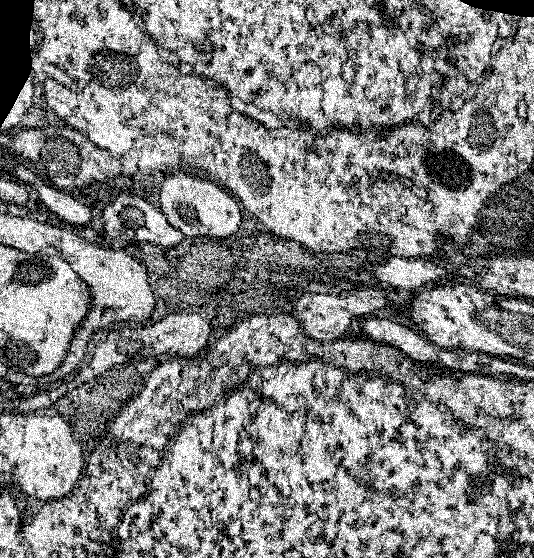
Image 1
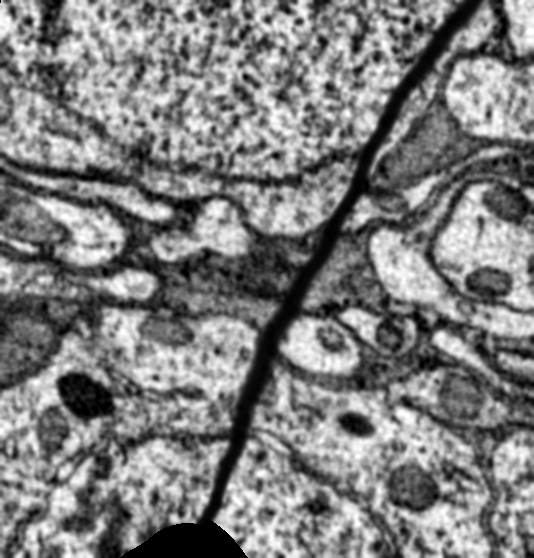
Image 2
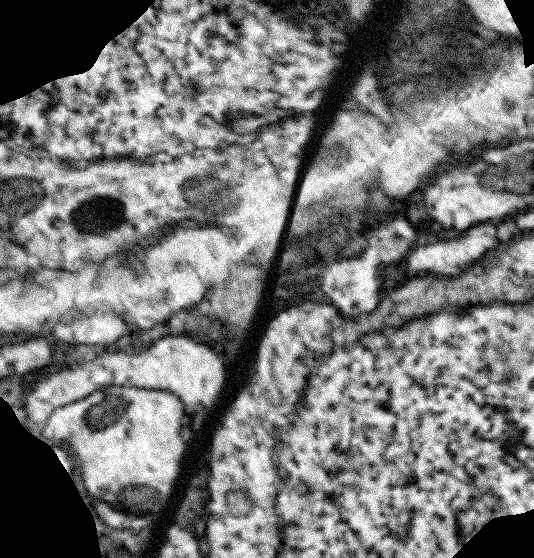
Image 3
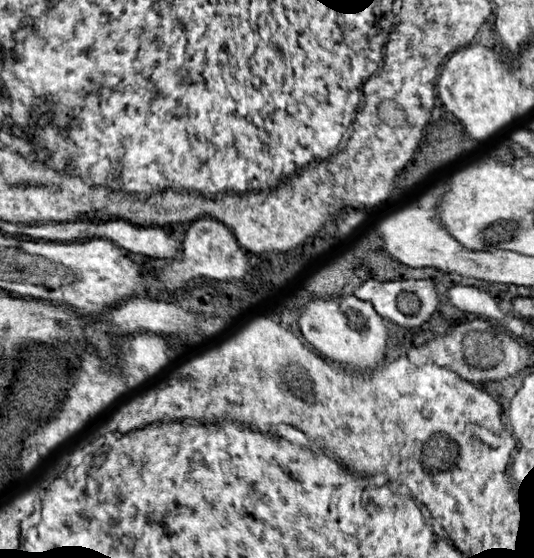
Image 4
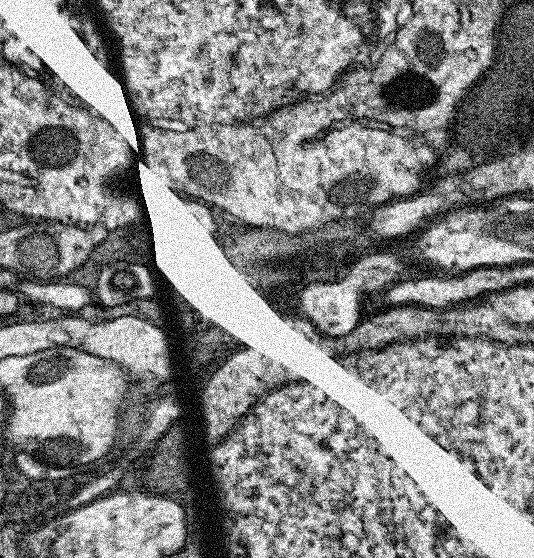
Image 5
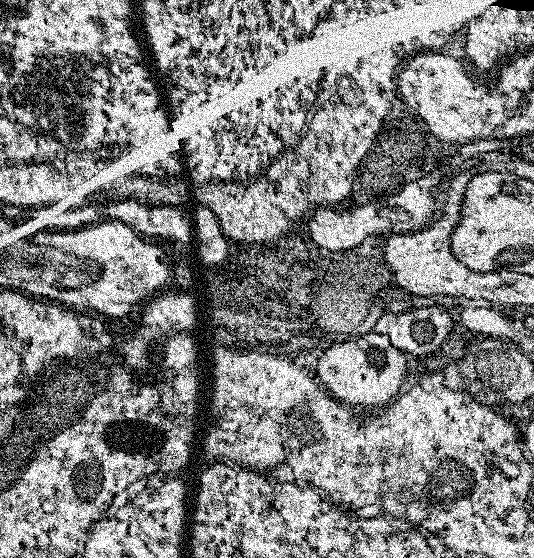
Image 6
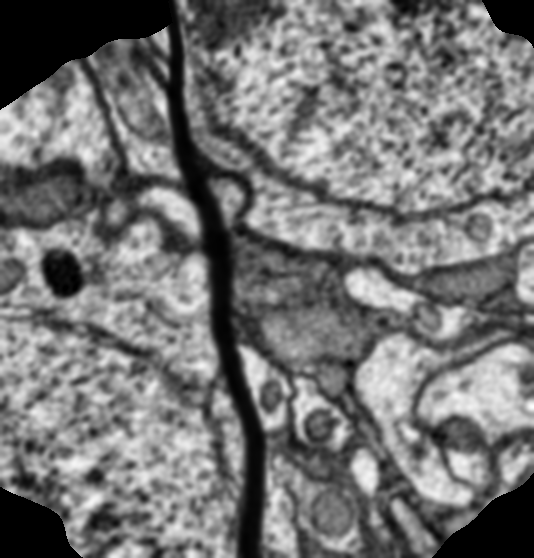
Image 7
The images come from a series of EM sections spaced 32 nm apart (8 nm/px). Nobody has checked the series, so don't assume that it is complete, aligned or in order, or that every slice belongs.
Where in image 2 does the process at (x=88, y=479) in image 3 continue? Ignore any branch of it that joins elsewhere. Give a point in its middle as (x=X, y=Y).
(x=485, y=251)

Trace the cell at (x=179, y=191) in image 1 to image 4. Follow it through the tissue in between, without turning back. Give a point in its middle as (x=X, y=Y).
(x=344, y=330)

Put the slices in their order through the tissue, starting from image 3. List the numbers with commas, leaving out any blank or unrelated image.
3, 5, 2, 1, 4, 6, 7

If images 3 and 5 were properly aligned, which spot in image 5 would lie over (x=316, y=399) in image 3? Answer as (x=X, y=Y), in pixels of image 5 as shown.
(x=254, y=425)

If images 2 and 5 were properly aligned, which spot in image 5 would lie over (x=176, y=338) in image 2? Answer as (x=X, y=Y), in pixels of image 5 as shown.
(x=337, y=189)

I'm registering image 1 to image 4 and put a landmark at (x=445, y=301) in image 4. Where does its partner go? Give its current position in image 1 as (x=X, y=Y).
(x=92, y=210)

